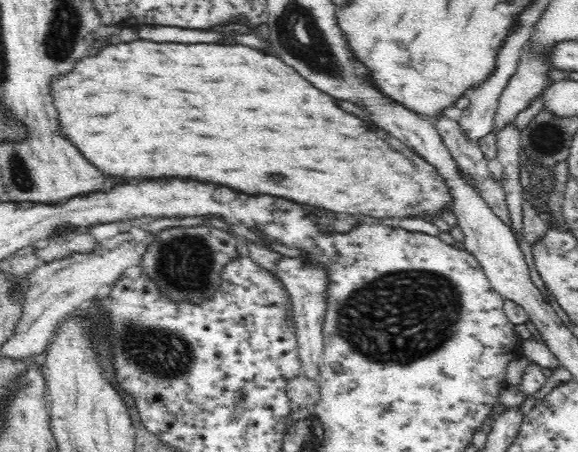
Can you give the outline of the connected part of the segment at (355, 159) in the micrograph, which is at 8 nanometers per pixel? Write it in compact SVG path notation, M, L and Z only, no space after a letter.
M122 41L120 45L108 45L104 47L96 57L86 57L82 59L76 69L56 81L52 85L52 95L56 109L60 113L60 123L62 131L70 137L70 141L82 151L82 155L96 165L100 171L106 175L116 175L116 177L180 177L180 179L198 179L198 181L210 181L210 183L220 183L232 191L244 194L265 194L274 197L286 197L294 199L298 203L308 203L314 207L322 207L328 211L338 211L338 213L350 213L350 215L372 215L378 219L416 219L420 215L432 215L435 219L441 219L440 213L444 209L451 209L451 195L448 194L446 185L438 183L438 175L434 175L434 167L426 165L426 161L414 151L406 151L398 139L392 135L378 135L372 133L372 125L368 125L364 119L346 113L344 109L338 107L338 103L314 89L312 83L306 83L298 71L292 67L286 67L280 59L274 55L260 53L251 47L242 47L242 44L214 45L214 43L200 43L200 45L182 45L182 43L152 43L152 41Z

